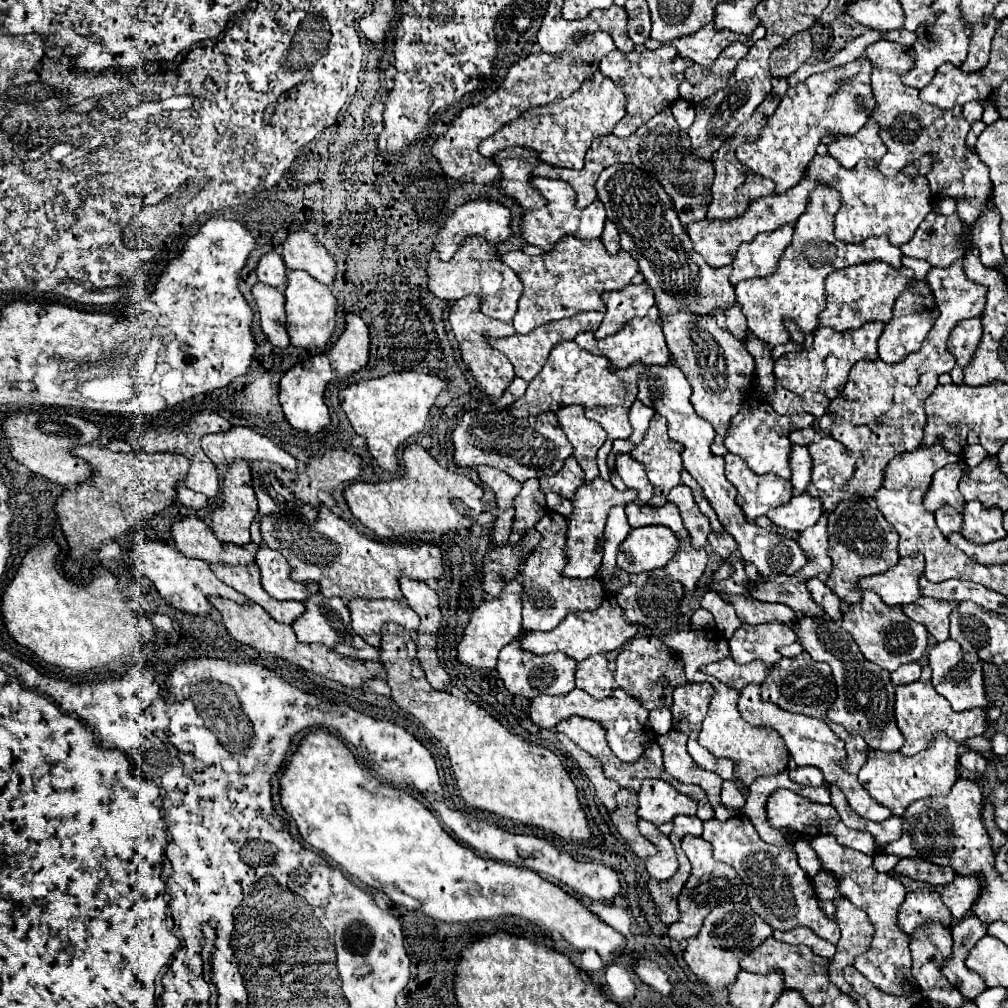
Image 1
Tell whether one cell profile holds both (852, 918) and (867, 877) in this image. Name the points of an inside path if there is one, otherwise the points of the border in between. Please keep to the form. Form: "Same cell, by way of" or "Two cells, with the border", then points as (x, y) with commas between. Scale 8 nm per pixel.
Two cells, with the border (843, 897), (847, 898), (856, 908), (864, 910), (875, 928), (875, 939), (872, 940), (870, 950), (868, 950), (868, 953), (858, 956), (854, 965)

